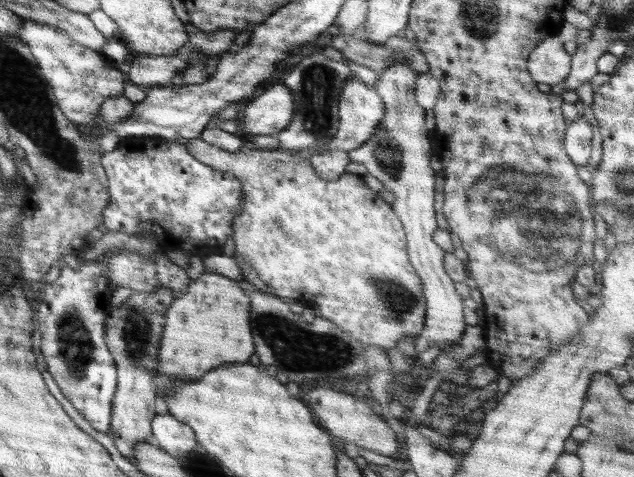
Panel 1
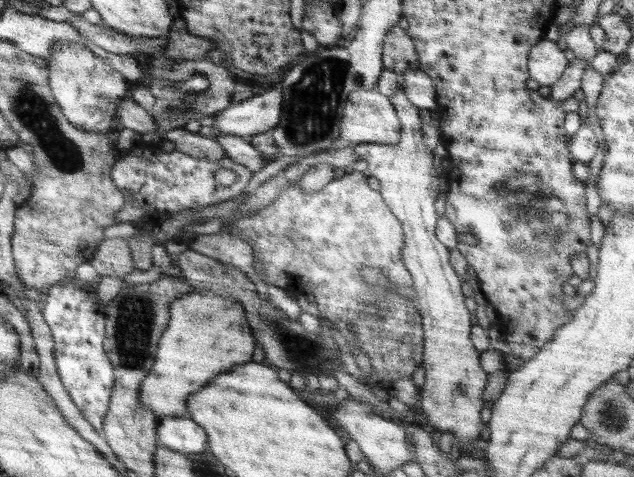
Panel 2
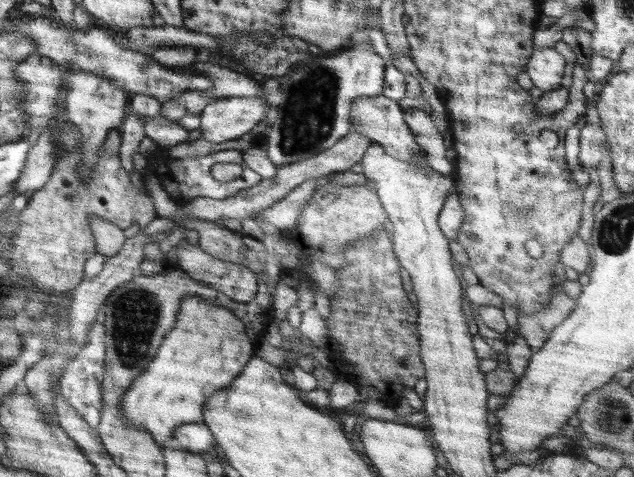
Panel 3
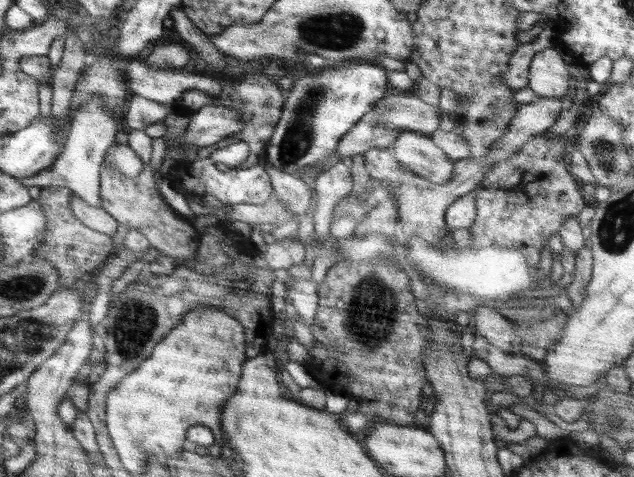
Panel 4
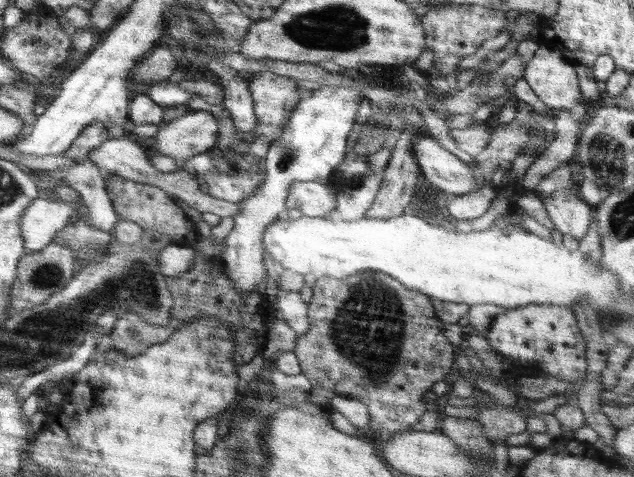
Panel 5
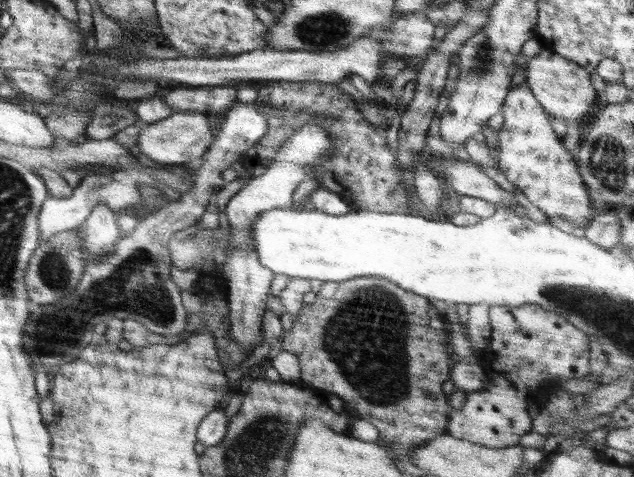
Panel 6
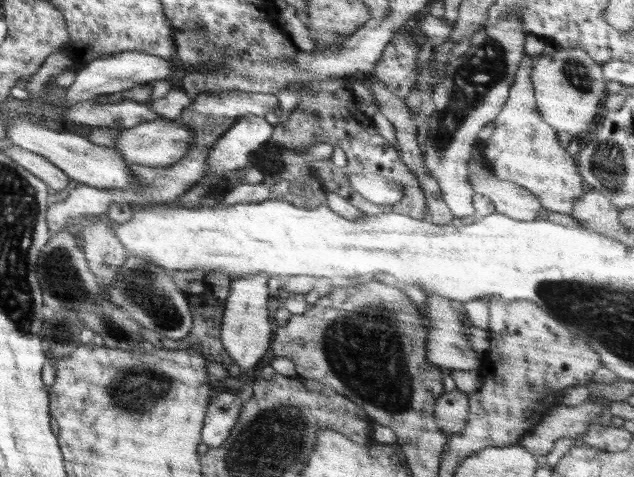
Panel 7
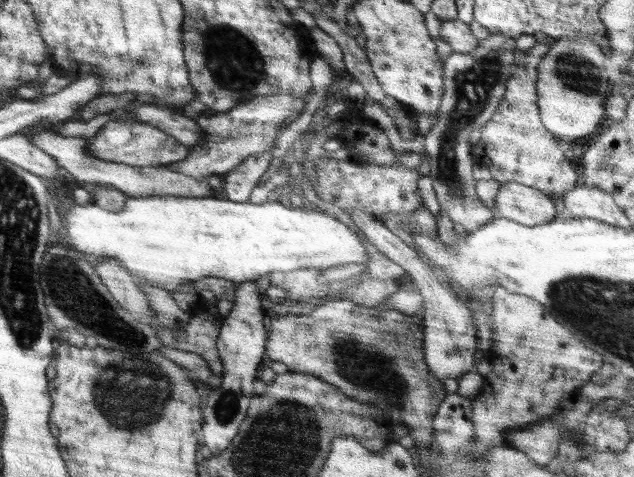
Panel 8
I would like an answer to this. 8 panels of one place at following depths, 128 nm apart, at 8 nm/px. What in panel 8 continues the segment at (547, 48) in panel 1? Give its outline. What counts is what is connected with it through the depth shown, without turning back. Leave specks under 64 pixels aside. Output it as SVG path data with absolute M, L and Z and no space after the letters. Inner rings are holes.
M563 37L554 40L537 67L537 103L542 124L558 140L575 142L607 122L605 100L613 93L613 76L606 72L606 50L590 37Z

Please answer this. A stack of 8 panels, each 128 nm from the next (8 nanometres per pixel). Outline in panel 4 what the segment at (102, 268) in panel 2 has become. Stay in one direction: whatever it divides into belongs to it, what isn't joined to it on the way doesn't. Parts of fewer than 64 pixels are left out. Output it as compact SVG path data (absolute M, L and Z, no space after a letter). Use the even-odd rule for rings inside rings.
M73 192L70 200L70 208L76 219L80 219L82 224L88 226L96 232L113 236L119 227L119 222L110 216L104 209L100 207L90 206L86 204L78 195Z

